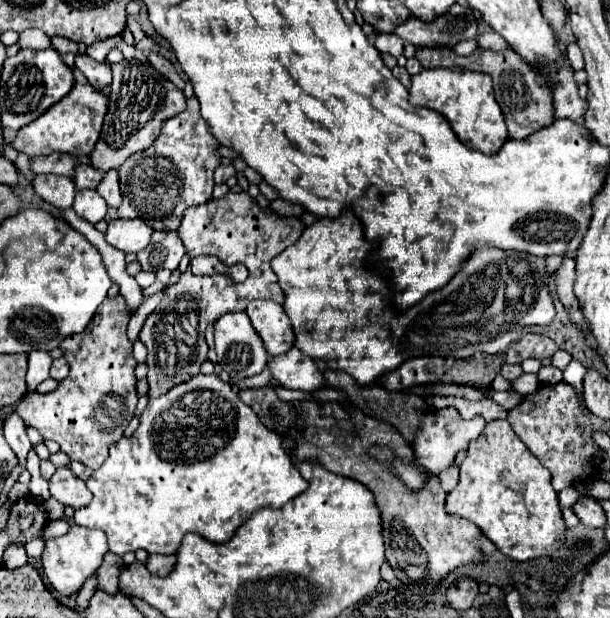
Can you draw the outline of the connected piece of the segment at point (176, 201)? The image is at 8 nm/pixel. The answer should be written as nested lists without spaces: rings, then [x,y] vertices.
[[[190,98],[190,100],[188,100],[188,108],[186,108],[180,116],[174,116],[172,120],[166,120],[166,122],[164,122],[164,128],[162,128],[162,132],[160,132],[158,140],[152,144],[152,148],[132,154],[132,156],[130,156],[130,158],[120,166],[118,176],[120,176],[120,190],[122,190],[122,198],[124,198],[124,202],[122,202],[122,206],[118,208],[118,218],[142,218],[142,220],[146,220],[146,222],[148,222],[148,226],[150,226],[150,228],[154,228],[154,230],[178,230],[180,220],[182,220],[182,214],[184,214],[184,210],[186,210],[186,208],[190,208],[190,206],[198,206],[198,204],[204,204],[204,202],[208,202],[208,200],[212,198],[212,188],[214,188],[214,170],[216,170],[216,166],[220,166],[220,158],[222,158],[222,156],[218,154],[218,148],[220,148],[220,142],[218,142],[218,140],[214,140],[214,136],[212,136],[212,134],[210,134],[210,130],[206,128],[204,118],[200,116],[200,104],[198,104],[198,100],[196,100],[196,98]]]

